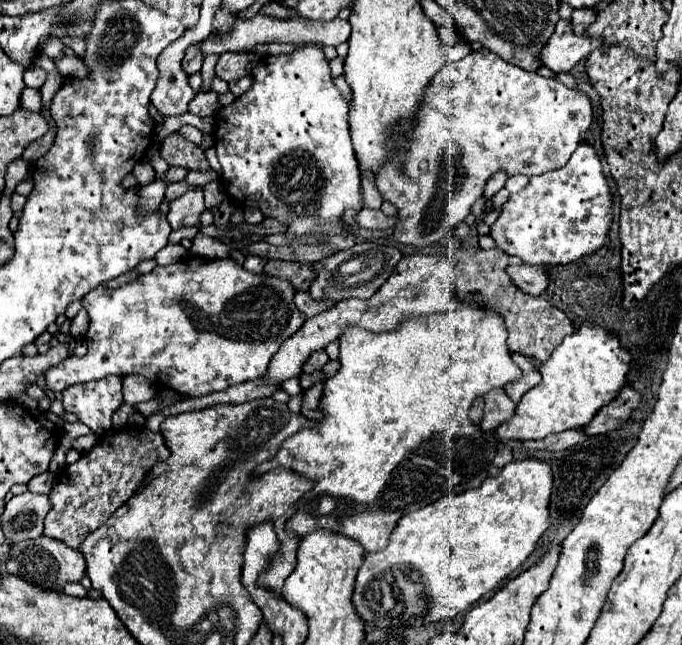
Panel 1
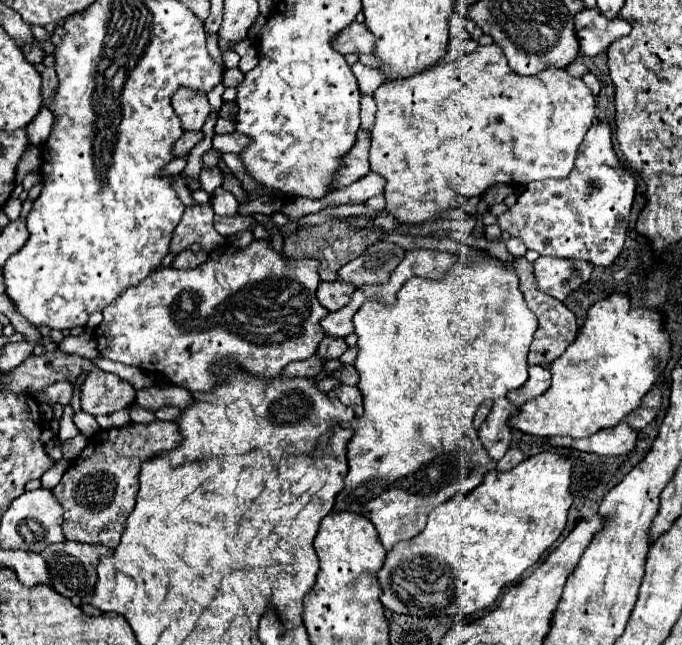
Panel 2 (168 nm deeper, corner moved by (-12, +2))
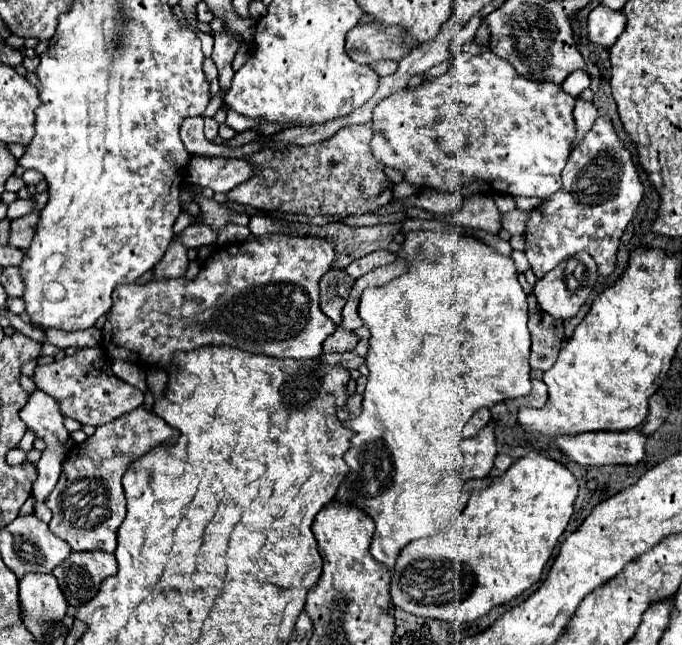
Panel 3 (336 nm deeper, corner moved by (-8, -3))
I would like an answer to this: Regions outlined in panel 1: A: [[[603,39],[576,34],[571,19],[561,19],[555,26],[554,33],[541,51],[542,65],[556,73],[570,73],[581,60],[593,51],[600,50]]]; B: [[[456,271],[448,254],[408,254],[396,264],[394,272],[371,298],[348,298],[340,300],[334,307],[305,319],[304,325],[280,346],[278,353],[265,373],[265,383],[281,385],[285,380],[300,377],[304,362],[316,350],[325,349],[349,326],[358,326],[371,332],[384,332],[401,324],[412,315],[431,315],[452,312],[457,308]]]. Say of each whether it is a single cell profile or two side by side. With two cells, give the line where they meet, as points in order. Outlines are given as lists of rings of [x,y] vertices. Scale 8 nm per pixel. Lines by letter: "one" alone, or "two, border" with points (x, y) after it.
A: one
B: one

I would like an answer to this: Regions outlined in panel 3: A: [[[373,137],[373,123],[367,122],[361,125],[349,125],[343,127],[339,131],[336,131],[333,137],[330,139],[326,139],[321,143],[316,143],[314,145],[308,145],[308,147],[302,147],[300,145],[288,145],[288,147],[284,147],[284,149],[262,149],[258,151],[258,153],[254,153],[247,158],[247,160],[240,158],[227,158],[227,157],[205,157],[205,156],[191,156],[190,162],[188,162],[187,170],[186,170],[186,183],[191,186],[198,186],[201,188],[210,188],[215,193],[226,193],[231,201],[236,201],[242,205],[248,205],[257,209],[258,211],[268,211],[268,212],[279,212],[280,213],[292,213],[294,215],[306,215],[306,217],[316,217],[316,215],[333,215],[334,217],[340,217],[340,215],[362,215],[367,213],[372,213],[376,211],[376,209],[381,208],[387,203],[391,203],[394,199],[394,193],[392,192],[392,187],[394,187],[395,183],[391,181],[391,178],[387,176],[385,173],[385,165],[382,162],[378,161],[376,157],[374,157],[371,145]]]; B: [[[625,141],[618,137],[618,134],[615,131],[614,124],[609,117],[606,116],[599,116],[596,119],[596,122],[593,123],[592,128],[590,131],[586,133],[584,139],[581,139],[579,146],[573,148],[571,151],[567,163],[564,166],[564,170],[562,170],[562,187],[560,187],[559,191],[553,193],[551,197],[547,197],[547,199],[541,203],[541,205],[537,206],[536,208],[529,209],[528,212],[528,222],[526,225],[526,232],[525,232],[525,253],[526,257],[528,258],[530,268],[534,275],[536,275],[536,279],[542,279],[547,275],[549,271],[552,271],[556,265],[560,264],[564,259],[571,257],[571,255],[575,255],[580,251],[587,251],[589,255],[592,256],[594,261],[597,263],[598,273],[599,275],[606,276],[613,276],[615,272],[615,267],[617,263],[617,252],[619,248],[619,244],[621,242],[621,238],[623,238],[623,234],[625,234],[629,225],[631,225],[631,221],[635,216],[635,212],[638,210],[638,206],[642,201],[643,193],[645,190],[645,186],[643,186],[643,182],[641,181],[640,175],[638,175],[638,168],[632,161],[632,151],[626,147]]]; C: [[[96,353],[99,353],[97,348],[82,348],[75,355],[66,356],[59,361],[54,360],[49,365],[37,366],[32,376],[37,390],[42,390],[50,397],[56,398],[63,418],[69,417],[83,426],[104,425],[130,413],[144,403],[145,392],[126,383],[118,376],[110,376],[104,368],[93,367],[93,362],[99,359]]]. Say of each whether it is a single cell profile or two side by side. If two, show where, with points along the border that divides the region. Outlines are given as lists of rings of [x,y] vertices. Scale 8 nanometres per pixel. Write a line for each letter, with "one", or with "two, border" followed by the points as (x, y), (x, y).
A: two, border (246, 162), (252, 166), (252, 174), (226, 193)
B: one
C: one

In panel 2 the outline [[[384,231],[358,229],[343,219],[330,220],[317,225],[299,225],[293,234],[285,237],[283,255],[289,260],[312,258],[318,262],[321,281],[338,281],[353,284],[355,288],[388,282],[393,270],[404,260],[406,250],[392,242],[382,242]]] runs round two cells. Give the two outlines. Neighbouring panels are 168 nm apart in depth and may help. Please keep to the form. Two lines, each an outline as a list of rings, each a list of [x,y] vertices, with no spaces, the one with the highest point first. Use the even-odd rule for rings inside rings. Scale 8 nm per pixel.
[[[343,219],[330,220],[317,225],[299,225],[293,234],[285,237],[283,255],[289,260],[303,260],[312,258],[318,262],[318,275],[321,281],[329,282],[337,280],[337,273],[342,266],[354,260],[368,249],[368,246],[379,241],[384,231],[358,229],[349,226]]]
[[[381,240],[368,246],[360,256],[342,266],[337,273],[340,282],[353,284],[355,288],[388,282],[393,270],[404,260],[406,250],[392,242]]]

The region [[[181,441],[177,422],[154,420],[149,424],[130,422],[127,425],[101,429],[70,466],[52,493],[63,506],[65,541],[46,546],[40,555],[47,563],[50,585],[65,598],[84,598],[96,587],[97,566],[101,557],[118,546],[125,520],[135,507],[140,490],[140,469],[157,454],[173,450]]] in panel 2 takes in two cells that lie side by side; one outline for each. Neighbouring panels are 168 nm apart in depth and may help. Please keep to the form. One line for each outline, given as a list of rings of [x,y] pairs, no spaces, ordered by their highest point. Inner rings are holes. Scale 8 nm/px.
[[[154,420],[149,424],[130,422],[127,425],[101,429],[70,466],[52,493],[63,506],[63,534],[65,540],[118,546],[125,520],[135,507],[140,490],[140,469],[144,462],[157,454],[173,450],[181,441],[177,422]]]
[[[65,540],[46,546],[40,555],[47,563],[50,585],[53,590],[70,599],[73,596],[84,598],[93,592],[96,587],[97,566],[100,558],[109,555],[109,553],[111,553],[111,548],[108,546]]]

